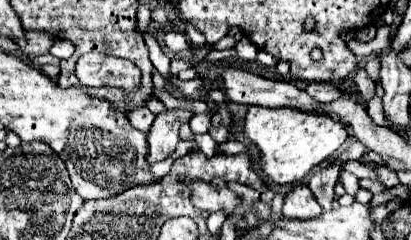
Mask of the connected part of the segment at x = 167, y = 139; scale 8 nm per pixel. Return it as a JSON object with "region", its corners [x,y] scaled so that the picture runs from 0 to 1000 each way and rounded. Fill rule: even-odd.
{"region":[[[401,458],[377,483],[377,508],[358,558],[363,575],[363,675],[392,675],[421,642],[436,592],[436,525],[460,508],[474,467],[465,458]]]}

